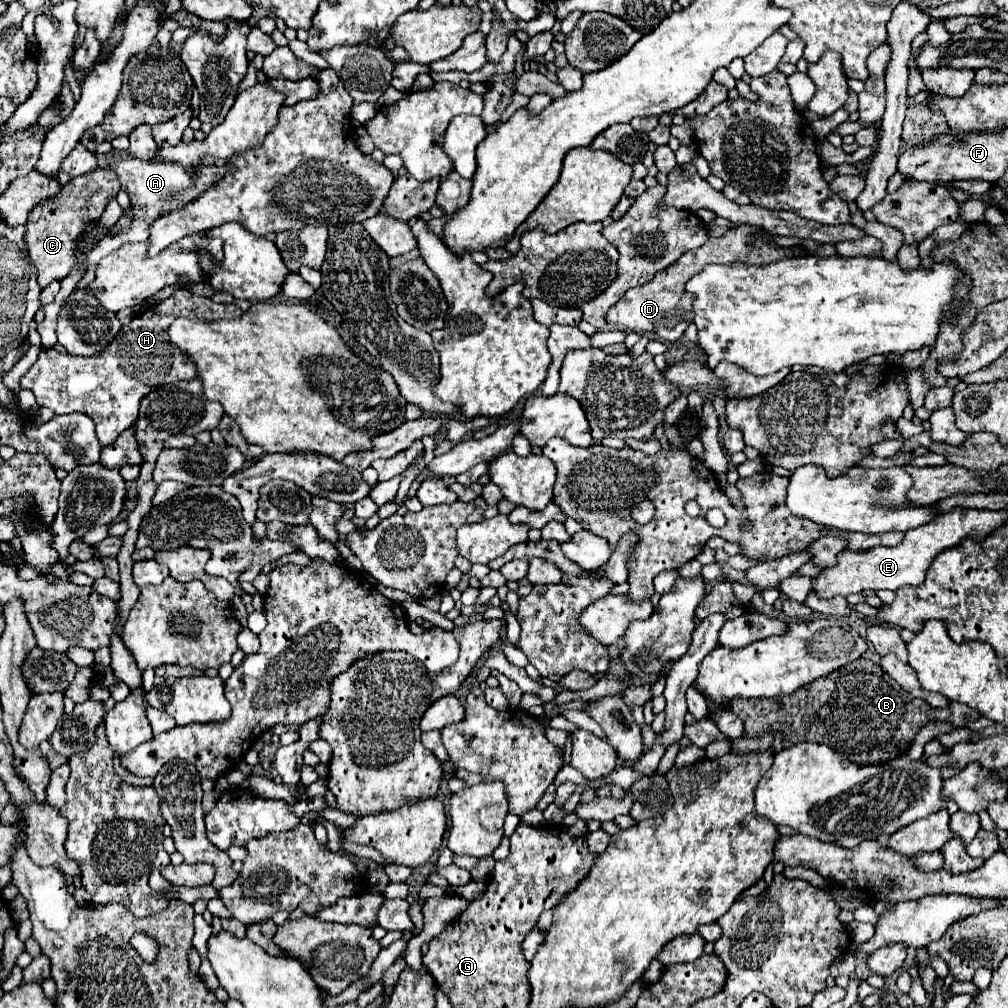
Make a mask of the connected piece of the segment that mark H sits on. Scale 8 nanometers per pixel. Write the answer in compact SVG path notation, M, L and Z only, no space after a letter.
M188 289L174 291L168 299L144 309L134 315L130 325L122 327L118 339L114 339L102 353L90 357L74 357L44 349L32 369L20 379L20 385L32 389L40 407L48 407L54 413L78 411L88 415L96 423L96 435L102 445L114 443L114 439L138 417L138 405L144 395L154 387L196 377L194 363L168 339L168 327L176 317L214 321L214 319L236 319L242 311L230 303L214 303L208 297L190 293Z

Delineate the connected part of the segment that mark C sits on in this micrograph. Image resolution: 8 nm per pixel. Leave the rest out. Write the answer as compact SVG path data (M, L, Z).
M94 169L86 175L70 179L54 199L46 199L46 203L38 203L34 211L30 211L30 219L26 221L26 249L28 255L38 269L38 285L46 287L52 281L64 279L76 263L74 241L82 235L86 225L94 219L100 219L104 207L116 193L120 191L118 177L112 169Z

